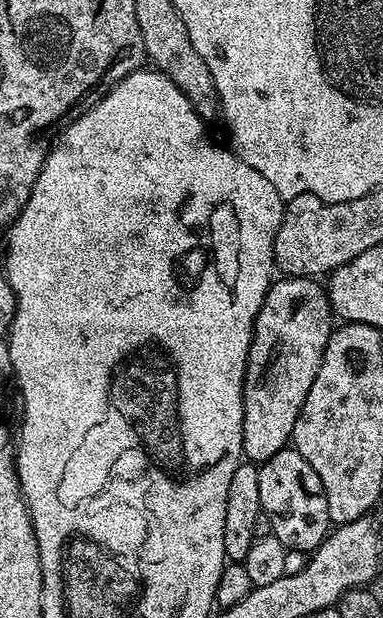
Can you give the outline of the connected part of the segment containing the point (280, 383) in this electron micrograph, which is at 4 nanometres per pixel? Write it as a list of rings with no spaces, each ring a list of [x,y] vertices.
[[[293,275],[290,277],[279,277],[276,283],[274,280],[274,282],[268,286],[265,301],[261,305],[261,309],[255,318],[255,336],[251,338],[251,344],[249,345],[247,372],[243,378],[243,457],[246,462],[261,465],[265,461],[269,461],[269,457],[281,453],[288,444],[291,443],[293,425],[297,421],[297,417],[305,405],[305,397],[309,397],[309,389],[313,389],[313,377],[317,377],[317,369],[321,369],[325,345],[329,341],[329,337],[333,330],[333,322],[331,323],[331,319],[333,320],[331,302],[327,300],[327,292],[322,282],[316,281],[311,277]]]

